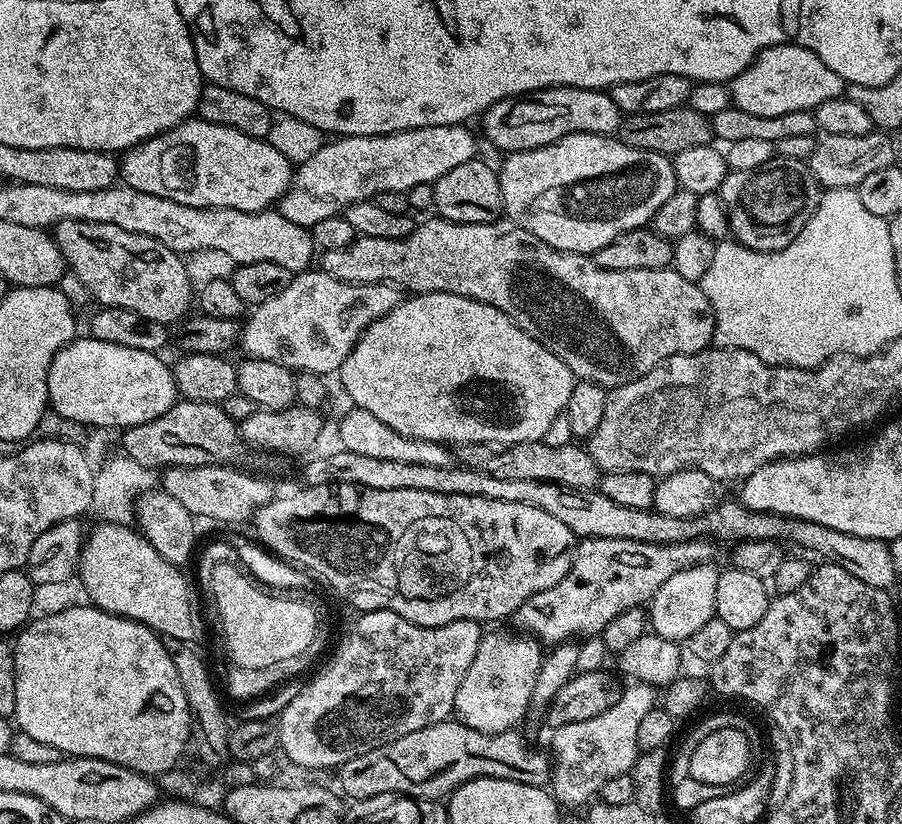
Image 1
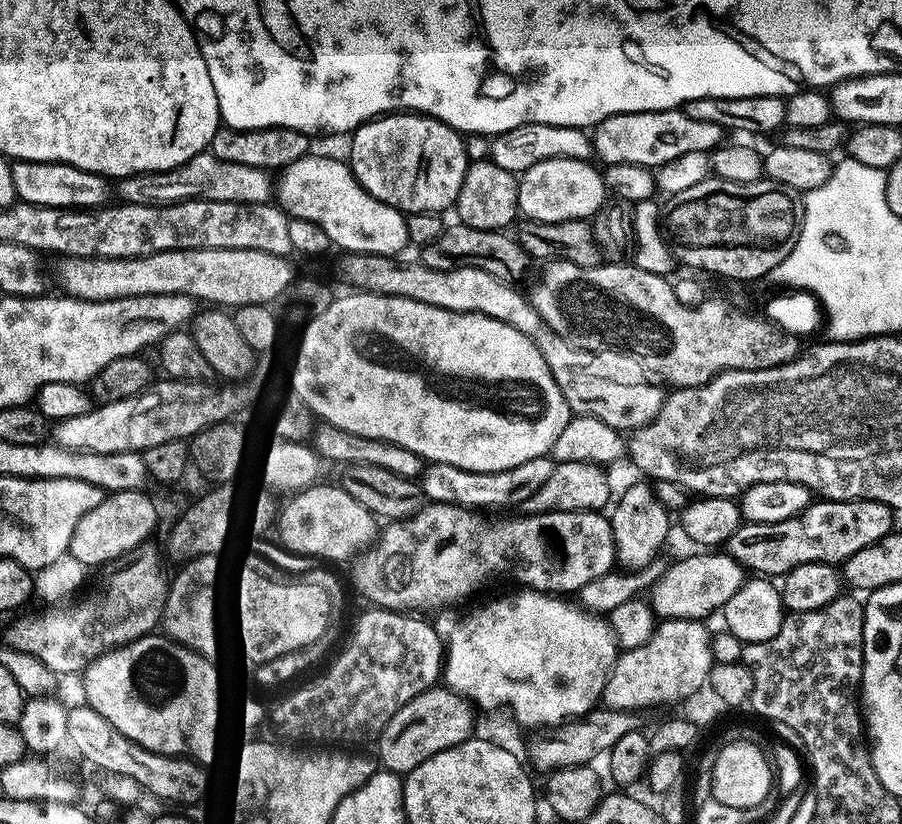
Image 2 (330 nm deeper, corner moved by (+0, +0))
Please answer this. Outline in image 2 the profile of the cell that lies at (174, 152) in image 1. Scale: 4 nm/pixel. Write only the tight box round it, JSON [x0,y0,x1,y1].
[274,155,409,258]

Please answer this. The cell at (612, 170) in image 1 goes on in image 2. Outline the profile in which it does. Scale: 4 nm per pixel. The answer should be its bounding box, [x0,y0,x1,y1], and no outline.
[518,158,609,222]

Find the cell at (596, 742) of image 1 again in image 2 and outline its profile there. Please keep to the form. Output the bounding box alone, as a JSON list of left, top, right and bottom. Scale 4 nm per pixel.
[603,620,713,713]

